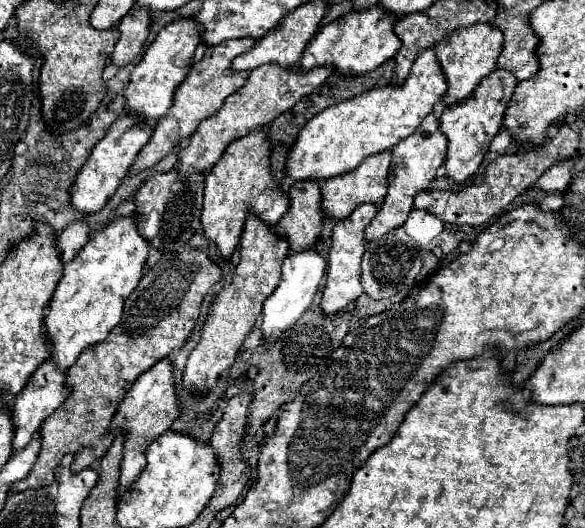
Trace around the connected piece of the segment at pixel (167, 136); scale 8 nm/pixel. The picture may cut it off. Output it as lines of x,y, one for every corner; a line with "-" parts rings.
231,39
227,43
219,43
215,47
209,47
203,55
201,61
197,61
187,79
175,89
175,95
173,95
173,105
169,107
167,115
163,119
159,119
159,123
155,125
155,131
151,135
151,139
147,141
147,145
141,149
141,153
137,155
135,163
133,163
133,169
131,171
143,171
143,169
149,169
153,167
157,161
161,161
175,145
181,145
183,139
189,139
197,125
215,115
221,107
223,107
223,101
237,91
239,85
243,85
243,81
247,81
247,75
249,71
231,71
231,63
237,55
241,55
243,51
249,51
257,41
255,39

